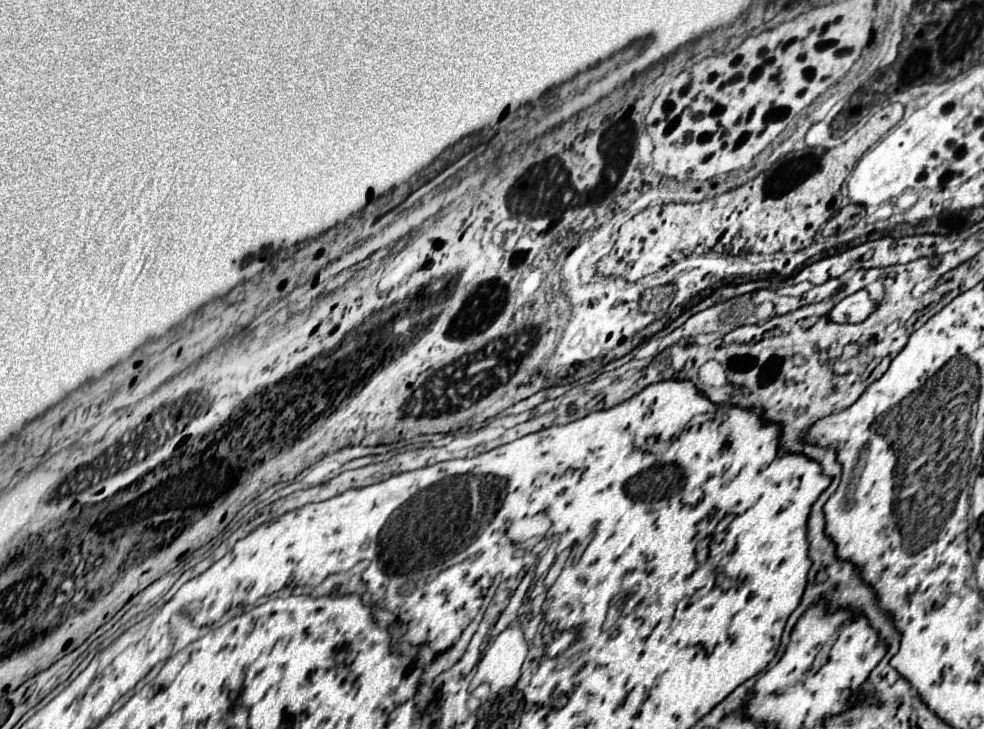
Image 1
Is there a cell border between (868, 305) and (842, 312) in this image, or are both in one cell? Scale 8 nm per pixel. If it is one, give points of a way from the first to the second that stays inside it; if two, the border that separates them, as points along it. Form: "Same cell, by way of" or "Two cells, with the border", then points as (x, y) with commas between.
Same cell, by way of (859, 298), (847, 302)

